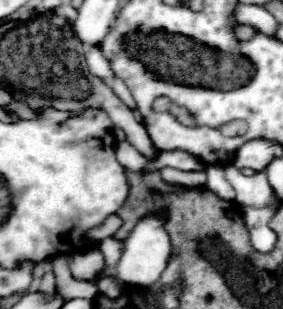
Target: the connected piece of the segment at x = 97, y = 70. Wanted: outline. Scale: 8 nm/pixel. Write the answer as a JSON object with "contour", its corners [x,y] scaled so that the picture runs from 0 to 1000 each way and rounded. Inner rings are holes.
{"contour":[[[304,146],[304,197],[311,197],[318,230],[325,230],[339,249],[382,262],[382,256],[403,243],[396,223],[389,223],[389,197],[367,184],[353,146]]]}

